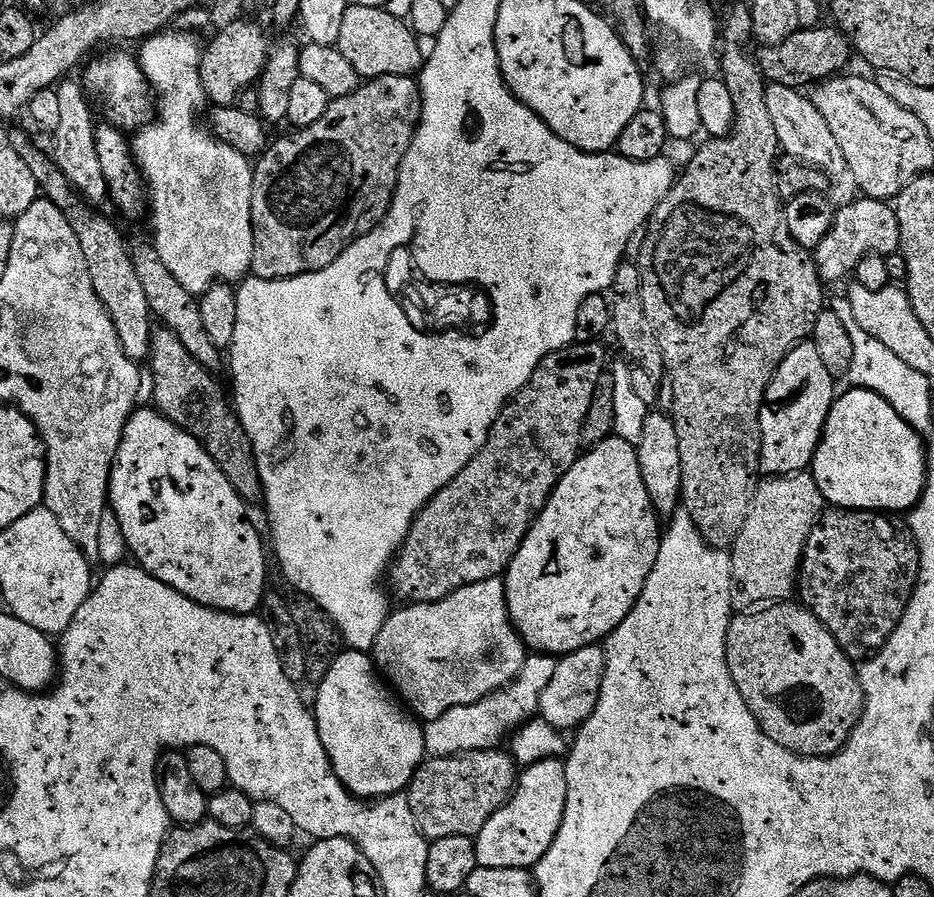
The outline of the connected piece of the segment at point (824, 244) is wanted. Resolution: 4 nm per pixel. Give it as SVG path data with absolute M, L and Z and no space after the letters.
M859 198L836 208L836 217L830 226L830 234L814 249L816 269L821 280L847 281L855 273L858 262L867 256L895 256L900 251L900 223L895 207L882 200Z

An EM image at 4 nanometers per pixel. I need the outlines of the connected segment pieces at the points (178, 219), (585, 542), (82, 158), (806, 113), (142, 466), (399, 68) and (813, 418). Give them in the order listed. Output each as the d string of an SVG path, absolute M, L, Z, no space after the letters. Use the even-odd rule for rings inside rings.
M165 30L139 45L140 68L158 93L158 115L135 133L136 140L134 136L131 146L146 181L152 216L151 235L158 254L162 254L162 262L166 262L170 274L174 274L190 294L200 298L212 284L223 282L232 286L243 281L251 273L256 243L252 229L254 164L234 146L218 139L205 125L205 129L200 125L200 111L206 105L206 95L200 73L202 44L195 39L197 37L191 32Z
M611 435L600 444L591 445L581 456L566 470L566 474L558 482L558 486L550 494L546 506L540 511L540 516L530 526L518 554L510 562L507 572L502 579L506 590L508 613L516 633L523 638L525 645L533 653L547 654L553 658L568 656L574 650L582 650L591 644L600 644L608 639L610 633L634 610L642 590L646 586L646 578L650 578L650 570L654 570L654 562L658 562L660 537L662 535L662 520L656 515L654 506L650 502L650 494L646 494L646 482L642 482L642 466L638 466L636 445L626 442L621 436Z
M66 78L57 85L58 102L61 103L61 124L53 133L54 150L53 160L62 170L67 180L78 193L89 203L89 205L107 201L108 187L106 178L103 177L102 166L99 165L99 157L96 142L96 121L92 114L93 105L89 100L83 85L76 79ZM92 107L92 108L91 108Z
M768 84L764 93L770 118L774 121L774 134L778 134L783 155L798 158L804 164L824 172L829 178L836 178L848 172L846 154L842 154L842 146L838 146L838 138L834 138L830 125L826 123L826 118L822 118L811 95L805 94L799 88L781 84Z
M137 407L136 411L132 413L132 416L126 422L120 449L116 454L116 462L112 466L112 477L108 483L108 498L110 510L115 513L118 522L122 522L122 534L126 534L129 553L134 557L135 563L139 567L146 569L154 578L158 578L158 582L178 590L178 594L182 594L202 606L213 608L219 612L233 612L234 614L250 616L263 605L266 589L269 587L267 584L268 560L270 564L270 556L266 551L265 537L263 540L260 537L259 530L248 521L248 512L244 509L247 508L246 502L237 494L234 486L230 486L226 474L222 474L222 470L214 462L214 458L210 458L207 450L200 445L200 441L194 439L188 432L183 432L181 428L177 428L174 422L167 420L155 407Z
M354 5L342 18L339 50L342 58L354 66L361 78L373 80L379 76L415 77L423 69L424 59L418 50L416 33L403 19L399 20L387 7L371 9Z
M799 344L778 366L764 395L760 411L760 471L773 476L789 476L811 469L812 460L824 437L828 415L836 401L837 381L826 370L815 344Z

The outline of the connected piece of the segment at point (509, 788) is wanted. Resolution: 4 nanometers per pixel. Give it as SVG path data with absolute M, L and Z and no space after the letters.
M507 751L461 752L458 756L425 759L406 789L414 822L429 841L438 838L475 838L494 818L496 811L512 797L518 783L518 764Z

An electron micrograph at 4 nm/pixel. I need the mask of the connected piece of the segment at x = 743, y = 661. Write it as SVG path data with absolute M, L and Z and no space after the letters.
M776 602L771 606L761 607L759 610L748 610L743 614L733 615L726 634L726 662L734 678L734 686L738 686L738 694L742 694L742 702L750 706L750 714L754 714L760 729L774 742L778 742L778 746L790 750L795 756L833 756L835 752L840 752L856 728L860 715L864 713L864 691L860 685L860 673L853 657L842 651L838 642L830 634L830 630L826 630L826 626L818 622L816 615L799 603Z

